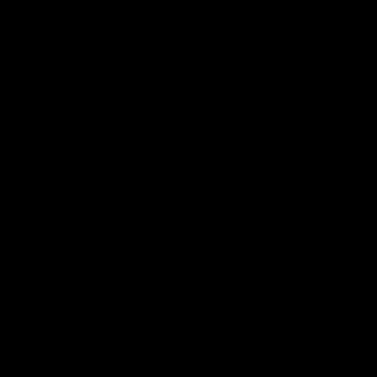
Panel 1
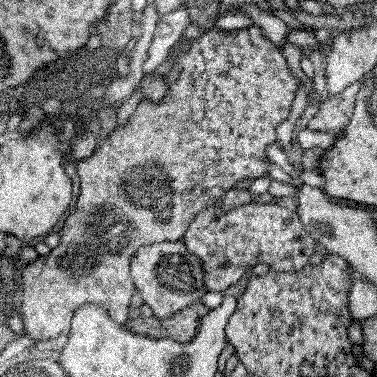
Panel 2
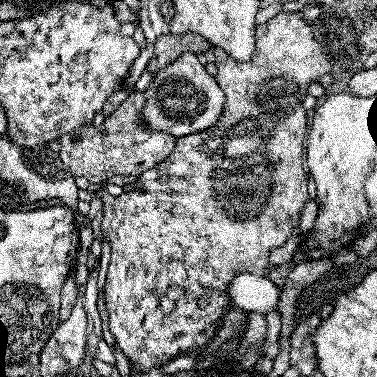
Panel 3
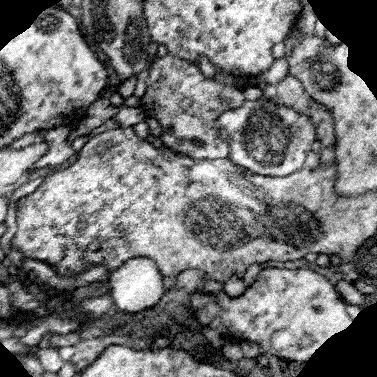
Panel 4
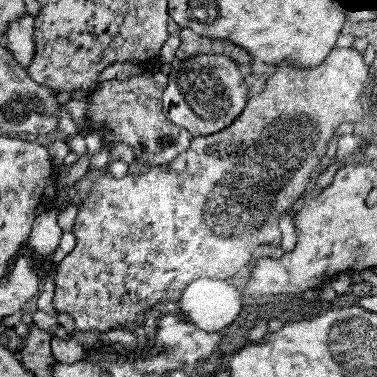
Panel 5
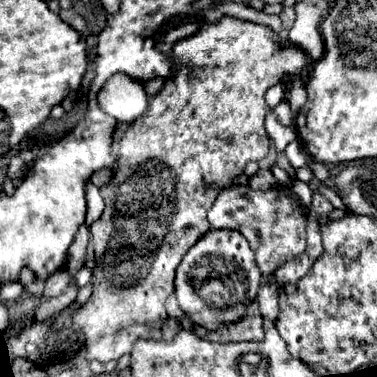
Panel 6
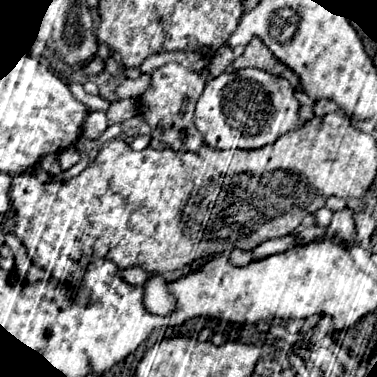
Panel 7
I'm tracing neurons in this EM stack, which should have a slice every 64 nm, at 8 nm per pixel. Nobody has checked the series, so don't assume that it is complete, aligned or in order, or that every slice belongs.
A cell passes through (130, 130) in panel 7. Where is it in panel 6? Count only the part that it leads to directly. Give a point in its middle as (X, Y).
(266, 179)

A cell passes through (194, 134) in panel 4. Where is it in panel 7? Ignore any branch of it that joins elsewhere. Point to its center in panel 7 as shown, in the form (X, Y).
(168, 105)

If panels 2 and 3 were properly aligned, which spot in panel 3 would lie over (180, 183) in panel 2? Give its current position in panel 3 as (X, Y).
(201, 187)

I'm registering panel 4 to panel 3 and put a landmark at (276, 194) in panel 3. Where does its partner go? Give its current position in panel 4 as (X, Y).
(228, 251)

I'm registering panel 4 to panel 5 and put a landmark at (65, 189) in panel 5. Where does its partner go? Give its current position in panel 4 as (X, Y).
(97, 117)

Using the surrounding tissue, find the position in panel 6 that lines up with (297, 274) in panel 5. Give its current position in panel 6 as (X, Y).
(60, 160)

